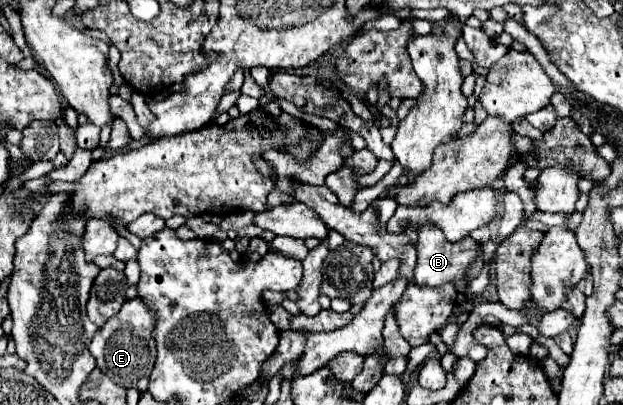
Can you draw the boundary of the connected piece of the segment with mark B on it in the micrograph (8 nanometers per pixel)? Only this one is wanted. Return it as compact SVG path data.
M426 224L418 233L416 250L420 250L417 254L417 264L414 268L414 283L416 285L438 287L438 285L444 285L444 283L452 283L460 293L464 293L464 295L468 293L466 271L480 255L478 253L480 245L472 237L466 237L466 239L462 239L458 243L450 243L450 241L446 241L446 237L438 227Z

